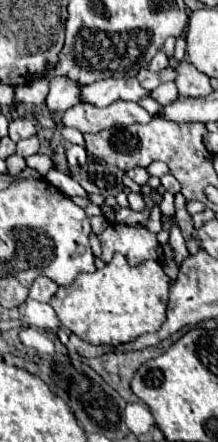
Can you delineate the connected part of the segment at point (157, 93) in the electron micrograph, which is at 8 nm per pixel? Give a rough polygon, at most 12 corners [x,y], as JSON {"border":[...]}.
{"border":[[174,81],[152,89],[152,99],[166,105],[176,99]]}

